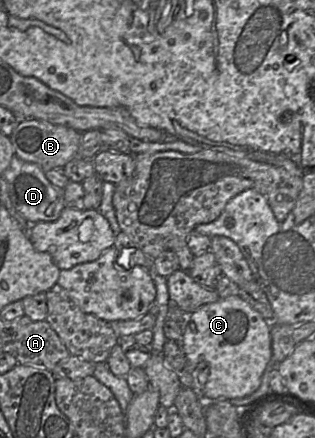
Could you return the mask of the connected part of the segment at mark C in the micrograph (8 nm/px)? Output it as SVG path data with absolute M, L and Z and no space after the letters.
M240 296L219 299L189 314L182 336L182 350L189 373L192 374L202 361L209 366L209 375L202 389L204 401L244 398L258 390L272 357L270 327L270 322Z

